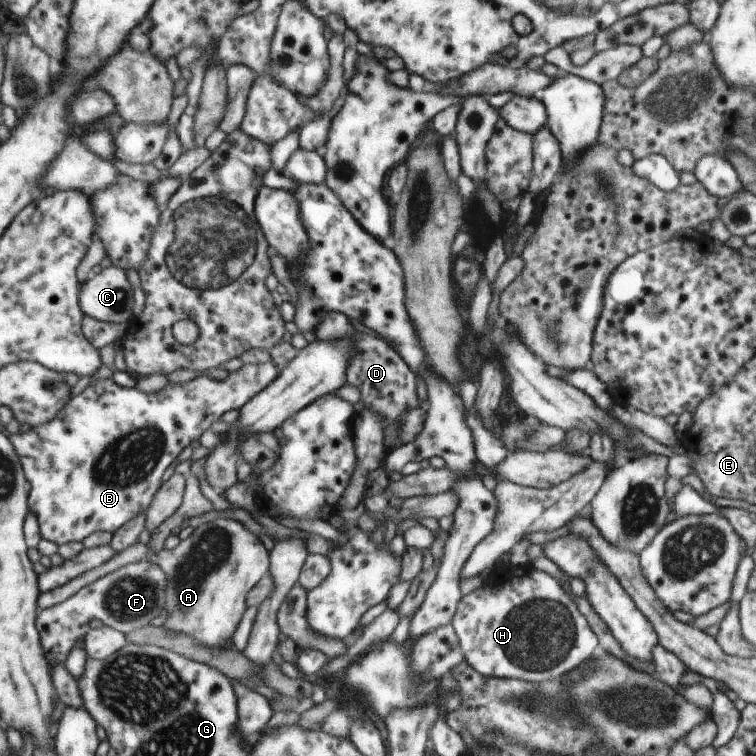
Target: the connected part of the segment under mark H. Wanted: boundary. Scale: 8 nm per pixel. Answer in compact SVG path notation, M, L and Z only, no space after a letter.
M495 566L483 586L469 595L462 595L452 624L458 633L463 658L487 677L520 679L533 683L554 682L567 676L586 662L596 646L598 638L592 632L586 617L578 610L570 594L550 574L533 566Z

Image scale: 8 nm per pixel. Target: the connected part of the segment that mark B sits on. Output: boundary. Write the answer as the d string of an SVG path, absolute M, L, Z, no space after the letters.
M271 361L267 363L249 363L243 365L238 371L230 373L226 379L221 381L210 378L210 376L202 375L187 383L169 383L163 390L154 393L144 393L136 387L122 387L113 378L97 379L87 389L74 397L72 402L64 408L61 415L56 420L52 420L50 424L32 427L29 432L11 435L11 439L15 442L16 450L19 452L20 458L23 461L28 480L31 483L31 510L34 510L38 514L44 538L55 542L60 547L68 543L84 542L94 532L102 530L115 533L124 524L128 524L130 520L134 520L136 516L140 516L140 514L146 515L152 503L155 502L160 488L165 484L164 476L166 476L168 468L180 458L180 454L190 444L194 444L196 440L201 440L202 436L212 429L214 423L218 422L226 412L230 412L230 410L240 411L248 402L252 402L252 399L258 396L268 384L274 382L278 375L278 368Z

